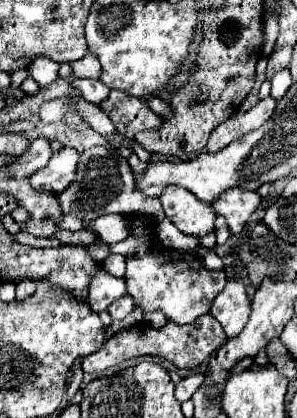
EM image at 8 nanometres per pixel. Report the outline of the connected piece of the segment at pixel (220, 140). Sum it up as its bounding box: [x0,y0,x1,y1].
[207,98,277,152]

